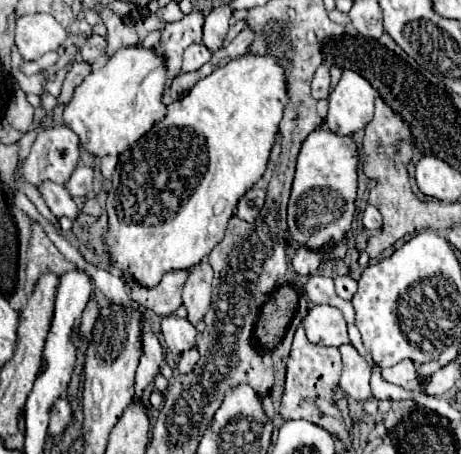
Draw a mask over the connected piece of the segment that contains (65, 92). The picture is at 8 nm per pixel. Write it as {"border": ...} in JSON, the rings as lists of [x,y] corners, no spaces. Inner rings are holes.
{"border":[[[77,59],[77,61],[69,67],[69,71],[67,71],[67,77],[65,77],[63,87],[61,87],[59,103],[63,103],[63,105],[69,103],[69,99],[71,99],[71,95],[73,95],[75,87],[77,87],[89,73],[91,73],[91,65],[85,63],[85,61],[81,61],[81,59]]]}

